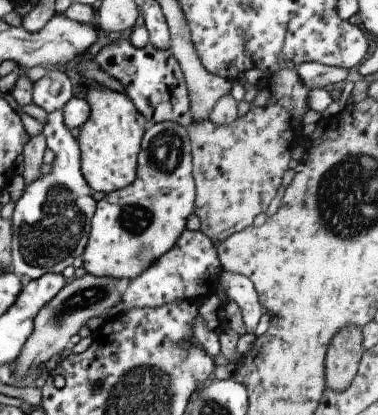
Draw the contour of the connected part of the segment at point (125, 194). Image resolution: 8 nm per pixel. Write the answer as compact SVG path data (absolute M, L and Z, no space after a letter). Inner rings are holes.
M175 122L147 125L140 141L134 180L95 202L86 246L79 256L86 274L132 280L166 254L185 229L195 197L186 127Z

